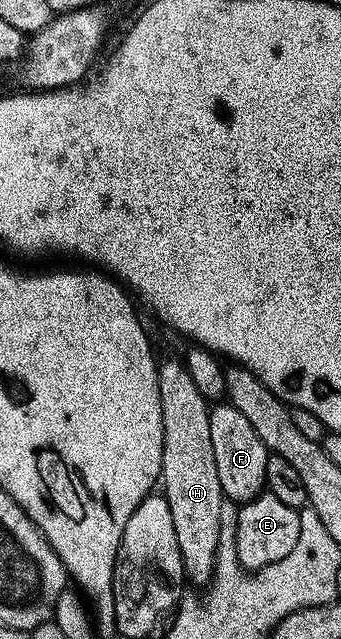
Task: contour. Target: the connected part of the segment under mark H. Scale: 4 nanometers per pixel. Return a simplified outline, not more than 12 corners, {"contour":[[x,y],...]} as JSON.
{"contour":[[159,363],[160,484],[186,575],[214,575],[224,497],[211,405]]}

